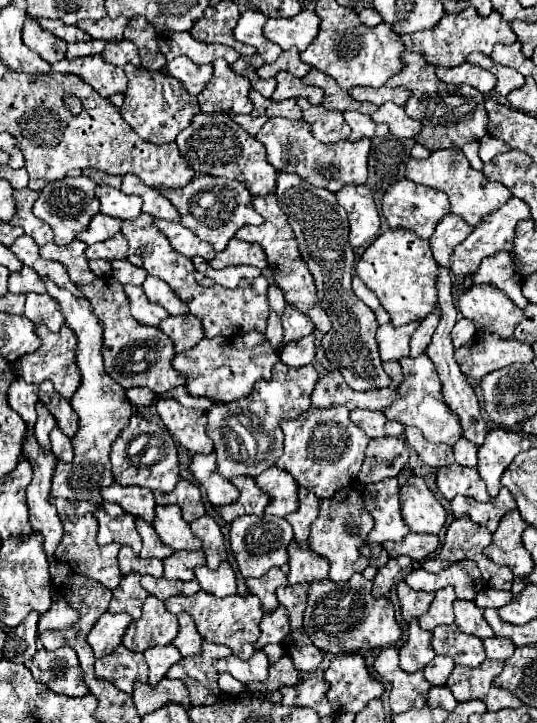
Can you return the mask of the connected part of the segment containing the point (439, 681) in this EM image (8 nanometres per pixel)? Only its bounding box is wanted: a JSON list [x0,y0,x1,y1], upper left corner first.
[423,655,455,685]

